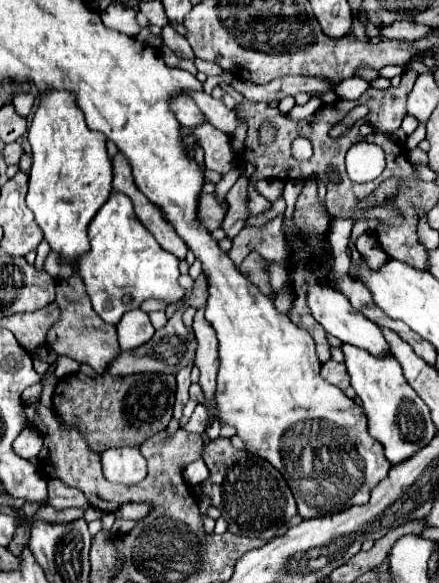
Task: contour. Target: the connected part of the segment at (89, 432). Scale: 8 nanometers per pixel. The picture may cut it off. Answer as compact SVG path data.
M74 372L58 380L52 408L58 412L64 426L76 426L96 454L106 448L132 446L138 448L144 440L164 430L172 420L176 380L174 374L132 374L132 376L98 376L88 378Z

